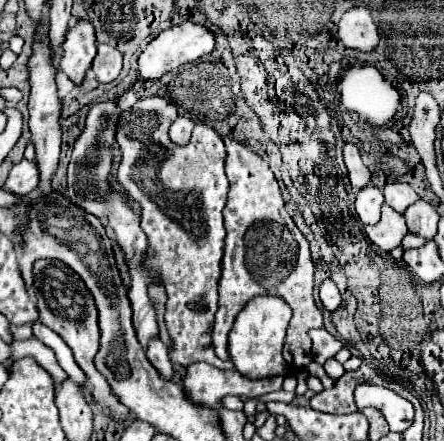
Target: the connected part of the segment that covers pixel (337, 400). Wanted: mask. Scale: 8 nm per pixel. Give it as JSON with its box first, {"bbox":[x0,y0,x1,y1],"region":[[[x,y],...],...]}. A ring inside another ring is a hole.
{"bbox":[308,365,386,413],"region":[[[362,365],[360,369],[348,371],[340,379],[336,379],[334,387],[324,389],[324,391],[316,393],[314,397],[310,397],[308,405],[312,409],[326,411],[326,413],[352,413],[352,411],[356,411],[356,405],[354,405],[354,387],[358,383],[364,383],[364,381],[376,381],[376,383],[384,385],[386,379],[380,377],[374,369]]]}

